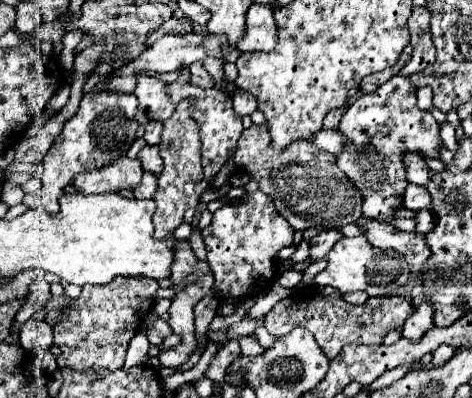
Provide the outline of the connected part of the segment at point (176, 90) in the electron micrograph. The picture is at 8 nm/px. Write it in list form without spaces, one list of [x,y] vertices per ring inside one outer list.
[[[182,69],[182,75],[176,83],[170,83],[170,95],[172,95],[172,103],[180,103],[180,99],[184,97],[194,97],[194,105],[196,105],[196,113],[194,119],[200,123],[200,137],[202,137],[202,167],[204,167],[204,175],[208,181],[212,181],[212,177],[220,171],[220,167],[226,163],[226,159],[232,155],[232,151],[236,149],[236,141],[242,133],[242,121],[236,115],[234,107],[232,107],[232,97],[224,91],[216,91],[216,89],[200,89],[200,87],[192,87],[192,83],[188,83],[188,73],[186,69]]]

